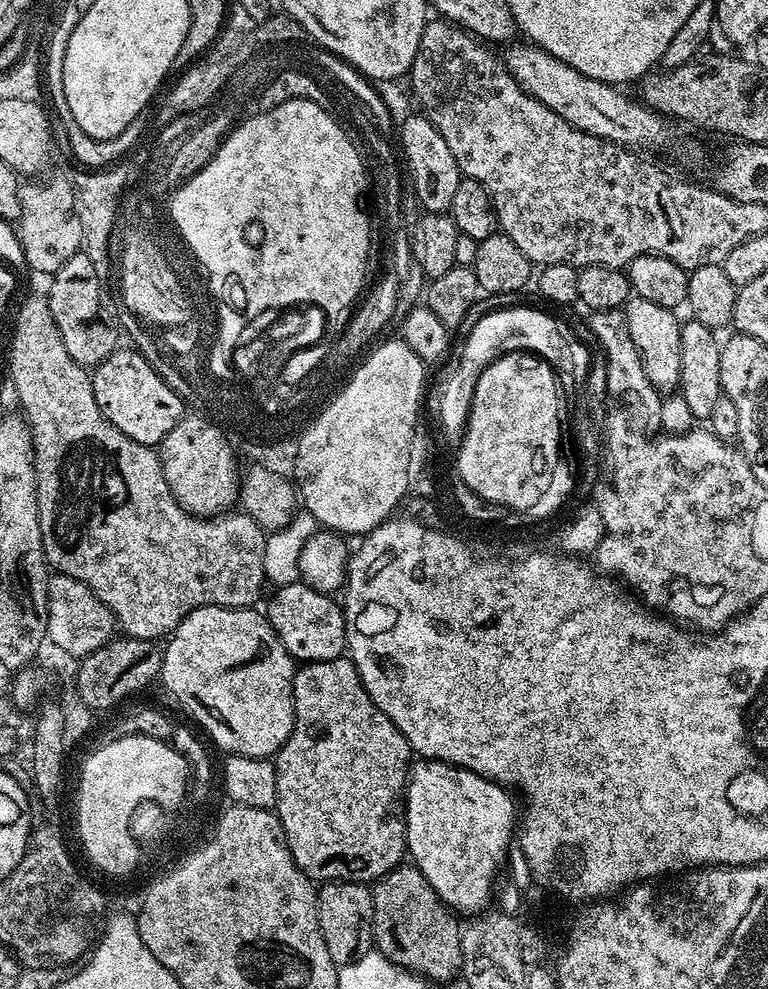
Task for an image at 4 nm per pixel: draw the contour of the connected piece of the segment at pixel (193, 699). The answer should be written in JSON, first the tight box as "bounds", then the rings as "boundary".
{"bounds":[159,604,298,758],"boundary":[[[207,604],[204,608],[199,608],[191,612],[179,626],[167,637],[166,643],[162,648],[162,659],[160,662],[159,683],[164,683],[164,688],[208,731],[208,736],[223,751],[228,754],[238,756],[263,756],[265,758],[275,757],[288,736],[292,733],[292,721],[296,718],[296,706],[292,698],[292,683],[294,674],[298,667],[297,661],[292,659],[292,655],[282,646],[278,634],[270,626],[267,615],[263,611],[256,612],[255,607],[251,608],[219,608]]]}

